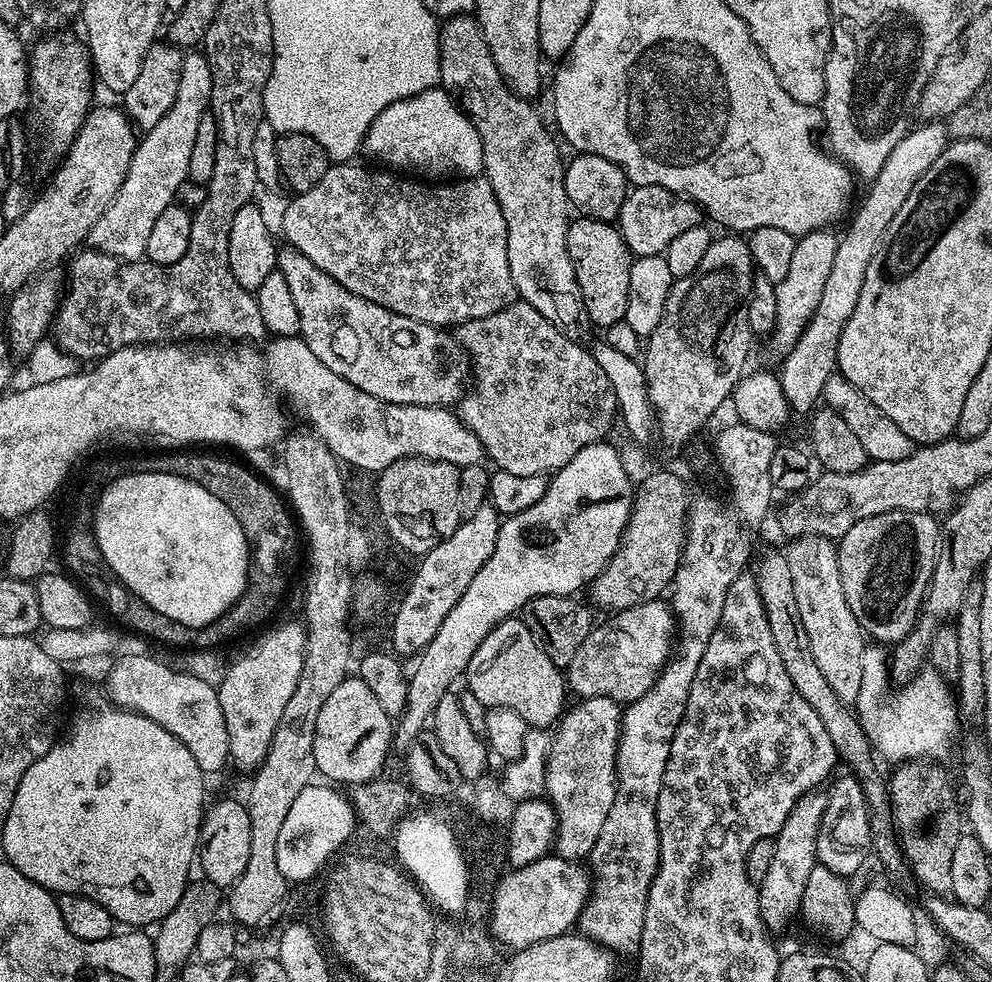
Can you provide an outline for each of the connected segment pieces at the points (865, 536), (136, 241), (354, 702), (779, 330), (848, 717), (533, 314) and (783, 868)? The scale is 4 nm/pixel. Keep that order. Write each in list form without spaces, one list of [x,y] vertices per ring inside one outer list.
[[[883,512],[877,516],[871,516],[865,520],[859,520],[850,530],[838,541],[838,551],[840,554],[840,573],[842,574],[842,594],[846,594],[846,602],[850,610],[854,610],[854,618],[858,618],[860,627],[864,629],[873,641],[879,642],[884,646],[895,646],[900,640],[906,638],[916,626],[916,620],[920,616],[920,608],[923,606],[924,596],[928,592],[928,584],[934,574],[936,551],[940,542],[941,525],[935,515],[926,512]]]
[[[189,51],[184,58],[182,78],[178,78],[178,98],[174,98],[174,106],[162,114],[158,126],[143,133],[130,162],[126,182],[122,182],[122,190],[118,190],[106,214],[102,214],[102,218],[94,222],[94,230],[90,230],[87,243],[95,251],[118,256],[124,262],[145,259],[146,241],[150,238],[150,230],[158,214],[174,203],[178,186],[188,179],[190,149],[198,135],[198,122],[202,122],[211,103],[212,71],[208,60],[203,51]]]
[[[349,675],[334,689],[334,694],[326,698],[322,711],[318,713],[318,726],[314,730],[314,762],[317,773],[321,777],[324,775],[325,781],[337,785],[366,783],[377,779],[385,771],[383,768],[388,760],[388,751],[393,751],[393,748],[393,717],[382,710],[378,698],[374,698],[370,686],[366,686],[359,675]]]
[[[832,230],[807,232],[806,235],[797,239],[786,278],[782,278],[782,282],[775,285],[778,298],[778,318],[776,328],[770,334],[770,340],[776,343],[780,354],[787,354],[794,346],[794,342],[798,342],[802,330],[806,330],[806,322],[810,322],[814,309],[818,306],[819,299],[822,298],[822,289],[826,286],[830,266],[834,262],[837,239],[837,233],[832,233]]]
[[[768,548],[761,554],[760,561],[758,560],[759,556],[755,561],[756,568],[754,564],[754,575],[758,582],[758,592],[764,603],[766,622],[770,622],[770,638],[774,638],[774,650],[778,650],[778,658],[782,658],[782,666],[786,666],[786,674],[790,674],[790,682],[794,682],[794,690],[798,690],[798,694],[802,694],[802,698],[806,698],[806,702],[810,702],[810,706],[814,706],[814,714],[818,714],[818,718],[822,718],[822,726],[826,726],[826,730],[830,734],[830,742],[834,742],[837,757],[843,763],[845,760],[852,767],[849,768],[851,775],[855,776],[856,781],[862,786],[862,794],[866,794],[866,806],[870,814],[870,830],[872,831],[872,850],[875,859],[880,859],[881,866],[888,872],[905,871],[904,852],[900,849],[896,839],[896,830],[892,827],[892,803],[888,797],[888,780],[876,769],[876,764],[872,761],[874,749],[868,736],[860,729],[860,721],[836,697],[834,690],[830,690],[830,682],[826,682],[826,678],[822,675],[822,669],[818,667],[818,662],[814,659],[814,650],[810,650],[810,638],[806,635],[806,626],[802,626],[802,614],[798,614],[798,601],[794,598],[794,581],[790,578],[788,557],[783,551],[775,552],[774,549]]]
[[[517,299],[516,303],[498,310],[494,314],[486,314],[484,318],[474,318],[473,320],[468,320],[465,324],[459,325],[455,329],[454,335],[456,341],[468,353],[470,368],[474,373],[474,383],[471,385],[470,390],[465,391],[463,398],[460,400],[458,415],[466,427],[474,430],[474,434],[478,434],[487,459],[489,461],[492,459],[499,471],[509,472],[515,476],[554,474],[562,466],[566,466],[566,462],[570,462],[570,458],[574,458],[574,454],[578,454],[578,450],[582,450],[591,444],[599,444],[607,437],[604,435],[611,430],[612,419],[614,421],[617,419],[618,409],[616,406],[616,395],[606,378],[606,374],[602,374],[602,366],[598,366],[595,355],[589,349],[587,352],[582,345],[575,344],[568,337],[571,335],[565,329],[558,328],[546,318],[542,318],[542,314],[538,314],[538,310],[534,310],[534,306],[530,306],[524,300]]]
[[[824,790],[807,792],[798,798],[794,810],[786,818],[780,833],[774,837],[774,859],[766,878],[758,881],[760,889],[760,913],[762,922],[769,933],[784,932],[792,919],[800,916],[802,894],[806,890],[806,881],[810,878],[810,870],[817,864],[816,843],[818,830],[822,826],[822,814],[826,814],[828,793]]]

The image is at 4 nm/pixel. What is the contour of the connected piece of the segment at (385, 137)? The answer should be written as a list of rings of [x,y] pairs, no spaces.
[[[440,86],[386,106],[374,118],[363,151],[385,169],[415,174],[432,182],[441,178],[452,182],[470,180],[484,171],[482,138],[474,122]]]

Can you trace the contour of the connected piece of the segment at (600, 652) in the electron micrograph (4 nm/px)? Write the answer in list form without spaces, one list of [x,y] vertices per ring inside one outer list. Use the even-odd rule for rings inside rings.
[[[663,599],[642,602],[638,606],[630,606],[621,612],[613,612],[607,617],[605,624],[597,623],[578,652],[574,660],[566,668],[566,684],[577,692],[577,697],[610,698],[621,706],[633,704],[660,677],[660,671],[668,663],[674,651],[674,637],[678,632],[678,621],[672,614],[671,607]]]

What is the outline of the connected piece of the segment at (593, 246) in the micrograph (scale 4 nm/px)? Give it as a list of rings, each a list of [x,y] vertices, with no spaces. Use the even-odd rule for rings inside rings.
[[[580,216],[569,223],[566,242],[582,294],[584,316],[592,319],[597,324],[597,329],[614,326],[614,322],[623,320],[626,314],[626,298],[630,294],[630,266],[634,259],[619,227],[592,216]]]

